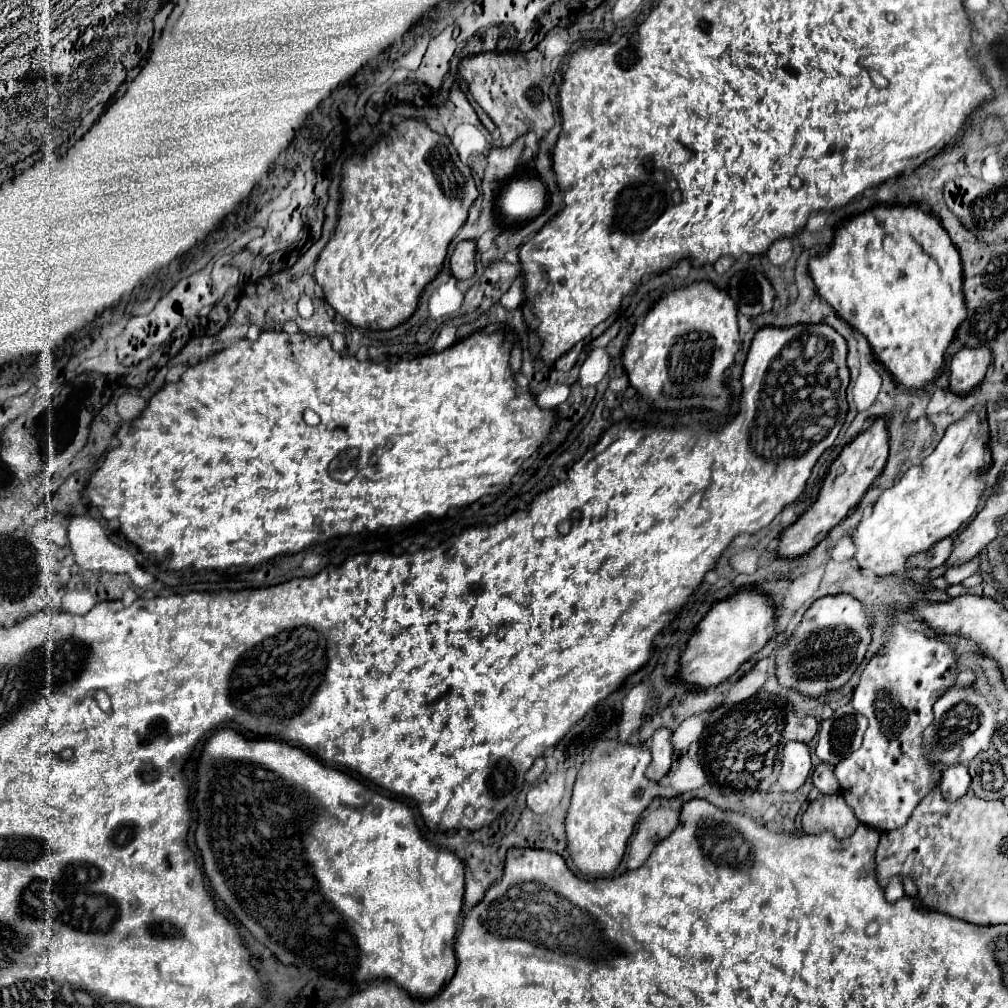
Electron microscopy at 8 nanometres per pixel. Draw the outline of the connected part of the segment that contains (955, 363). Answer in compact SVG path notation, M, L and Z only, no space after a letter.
M986 347L960 349L950 363L950 391L964 395L982 383L986 369L992 361L992 353Z

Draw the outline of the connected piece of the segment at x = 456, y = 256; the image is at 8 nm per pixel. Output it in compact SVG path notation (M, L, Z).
M460 241L450 257L450 271L456 279L470 279L474 275L474 241Z

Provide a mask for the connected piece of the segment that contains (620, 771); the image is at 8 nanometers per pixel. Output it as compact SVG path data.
M604 739L592 749L590 759L580 767L566 815L566 839L570 857L584 875L602 877L620 865L636 821L650 801L662 795L662 787L646 777L648 763L650 751L642 745Z

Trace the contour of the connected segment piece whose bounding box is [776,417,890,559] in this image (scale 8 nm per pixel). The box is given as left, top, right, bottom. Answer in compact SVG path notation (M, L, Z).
M878 417L866 431L862 431L852 443L848 443L844 447L844 451L830 465L816 503L804 515L800 515L800 519L794 525L790 525L780 535L776 551L782 557L792 559L792 557L806 555L810 549L814 549L830 533L832 527L836 527L858 505L858 501L866 495L872 481L882 473L882 469L886 465L888 439L890 439L888 421L884 417Z

